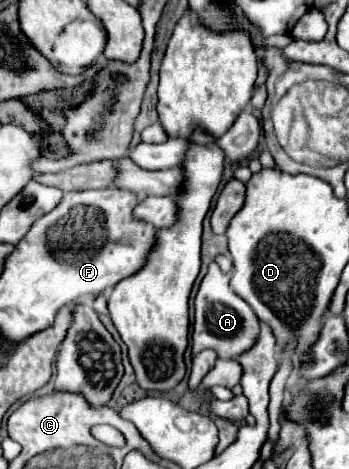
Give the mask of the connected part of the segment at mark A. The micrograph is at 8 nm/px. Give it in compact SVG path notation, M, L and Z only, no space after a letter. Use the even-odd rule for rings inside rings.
M216 262L210 264L208 274L204 276L198 296L196 296L196 320L192 332L192 354L198 354L206 348L214 350L218 358L236 358L238 354L250 350L256 344L260 334L260 320L252 308L232 292L230 274L224 274Z

